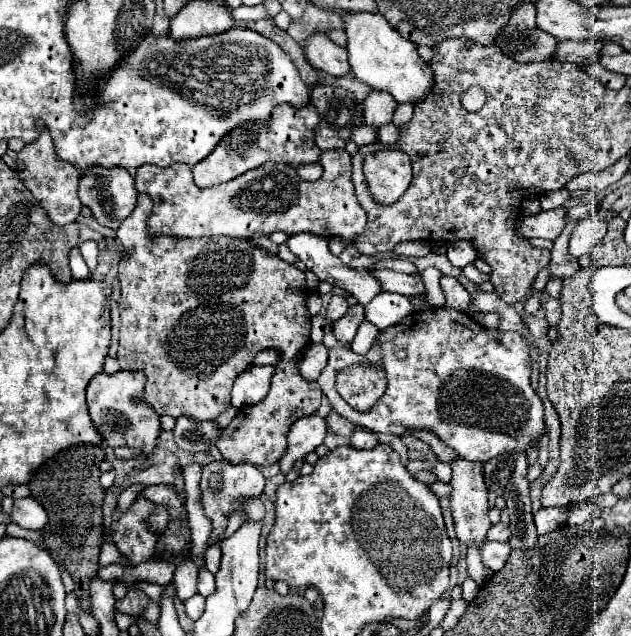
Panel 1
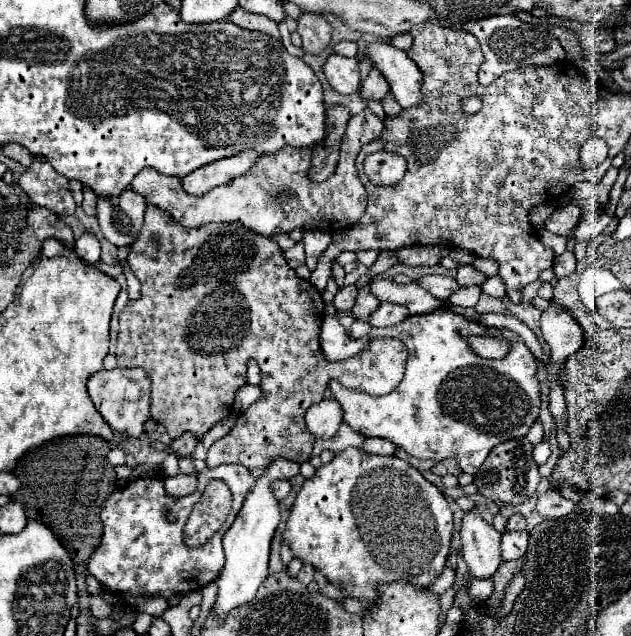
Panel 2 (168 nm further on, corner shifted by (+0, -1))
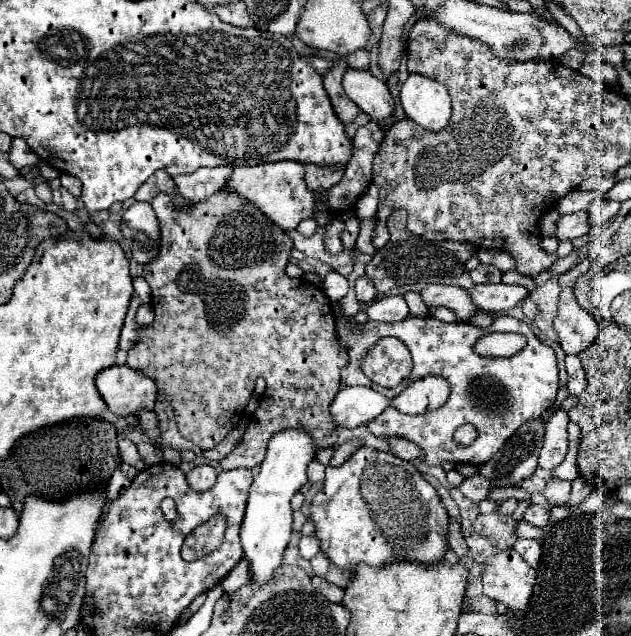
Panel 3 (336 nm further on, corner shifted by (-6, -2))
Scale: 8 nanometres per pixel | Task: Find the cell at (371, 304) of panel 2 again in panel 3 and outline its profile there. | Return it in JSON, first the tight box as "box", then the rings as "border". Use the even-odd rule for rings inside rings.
{"box":[367,211,475,295],"border":[[[395,211],[389,217],[389,231],[391,239],[383,249],[375,253],[371,263],[367,265],[367,277],[375,283],[377,295],[383,295],[391,287],[401,287],[401,285],[411,285],[419,283],[431,277],[456,277],[451,283],[468,289],[474,284],[471,281],[469,272],[465,272],[465,261],[475,253],[475,247],[467,243],[457,243],[457,241],[427,241],[423,237],[417,237],[407,231],[405,227],[405,213]],[[461,273],[463,273],[461,275]],[[457,275],[461,275],[457,277]]]}

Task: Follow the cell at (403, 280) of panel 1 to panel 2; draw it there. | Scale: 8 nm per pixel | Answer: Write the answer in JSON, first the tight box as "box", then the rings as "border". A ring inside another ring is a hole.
{"box":[417,276,461,300],"border":[[[423,276],[417,280],[425,290],[429,290],[433,296],[447,300],[453,292],[457,292],[461,286],[457,284],[455,278],[447,278],[447,276]]]}

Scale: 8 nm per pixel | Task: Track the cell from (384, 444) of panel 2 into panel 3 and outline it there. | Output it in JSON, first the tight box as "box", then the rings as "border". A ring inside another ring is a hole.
{"box":[389,439,421,461],"border":[[[391,439],[389,441],[389,447],[391,447],[391,453],[399,459],[405,459],[405,461],[413,461],[413,459],[421,459],[419,457],[419,449],[415,449],[415,445],[411,445],[411,441],[399,441],[399,439]]]}

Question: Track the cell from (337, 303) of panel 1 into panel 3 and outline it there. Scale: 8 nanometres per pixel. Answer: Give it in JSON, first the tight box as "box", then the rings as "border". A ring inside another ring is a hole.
{"box":[355,275,375,303],"border":[[[363,275],[363,277],[359,277],[357,279],[357,283],[355,283],[355,293],[357,293],[357,301],[359,303],[371,303],[373,299],[375,299],[375,287],[371,285],[371,281]]]}

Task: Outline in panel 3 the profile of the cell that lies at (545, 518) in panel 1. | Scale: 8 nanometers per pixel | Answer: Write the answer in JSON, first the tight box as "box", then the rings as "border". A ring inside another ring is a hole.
{"box":[545,479,571,505],"border":[[[549,479],[545,485],[545,499],[549,505],[563,505],[567,503],[571,493],[571,483],[569,481],[561,481],[561,479]]]}

